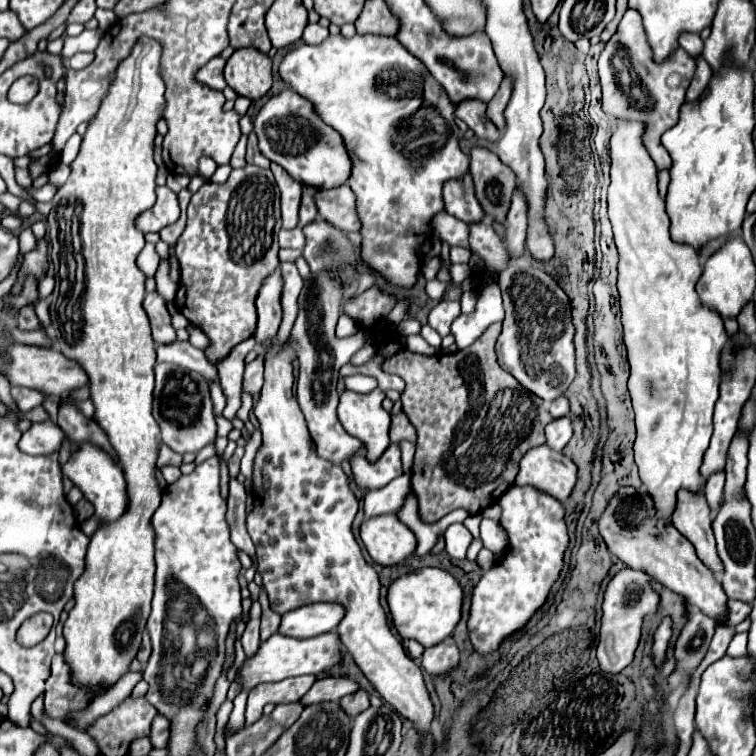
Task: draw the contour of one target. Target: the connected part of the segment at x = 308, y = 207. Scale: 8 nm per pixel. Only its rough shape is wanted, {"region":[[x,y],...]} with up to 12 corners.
{"region":[[304,187],[298,227],[318,217],[314,189]]}

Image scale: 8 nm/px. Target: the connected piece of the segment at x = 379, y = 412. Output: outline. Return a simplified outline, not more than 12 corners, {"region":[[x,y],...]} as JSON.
{"region":[[380,389],[344,391],[342,427],[366,449],[370,463],[390,445],[390,413]]}

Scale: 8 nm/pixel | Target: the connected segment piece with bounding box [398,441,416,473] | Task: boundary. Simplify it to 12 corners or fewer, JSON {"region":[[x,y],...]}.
{"region":[[400,441],[398,447],[402,449],[402,463],[404,473],[412,469],[414,457],[414,443]]}

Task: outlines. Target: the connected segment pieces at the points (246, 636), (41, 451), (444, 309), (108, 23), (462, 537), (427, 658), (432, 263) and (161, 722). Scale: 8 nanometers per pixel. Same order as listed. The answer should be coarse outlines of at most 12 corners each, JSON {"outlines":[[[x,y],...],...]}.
{"outlines":[[[254,601],[250,619],[240,637],[244,653],[250,657],[258,649],[260,605]],[[52,421],[32,423],[18,447],[26,455],[60,449],[62,429]],[[460,299],[440,301],[428,315],[428,325],[440,337],[460,315]],[[97,8],[99,27],[108,30],[118,20],[113,10]],[[462,523],[444,531],[446,553],[464,559],[472,543],[470,531]],[[452,641],[428,647],[422,667],[430,677],[446,675],[460,663]],[[440,257],[424,261],[422,275],[426,281],[436,279],[440,265]],[[156,715],[150,741],[156,749],[170,739],[170,721]]]}

